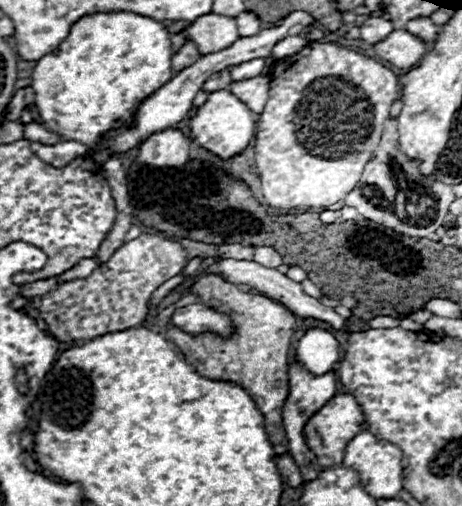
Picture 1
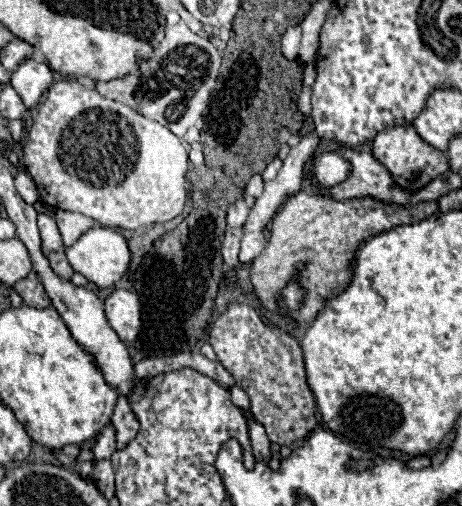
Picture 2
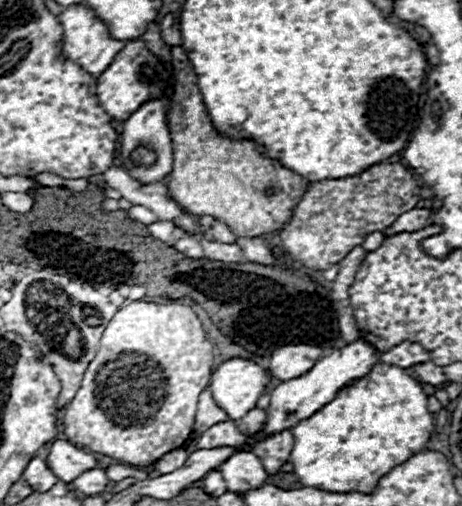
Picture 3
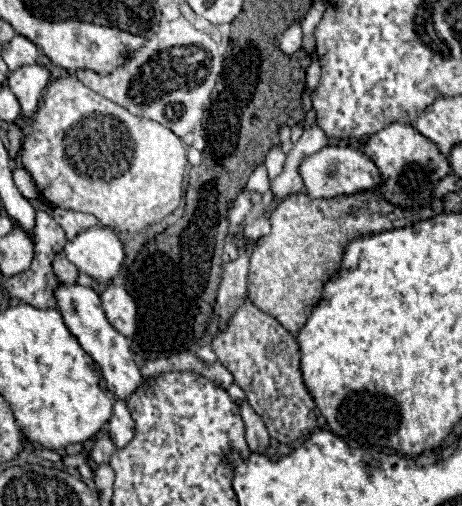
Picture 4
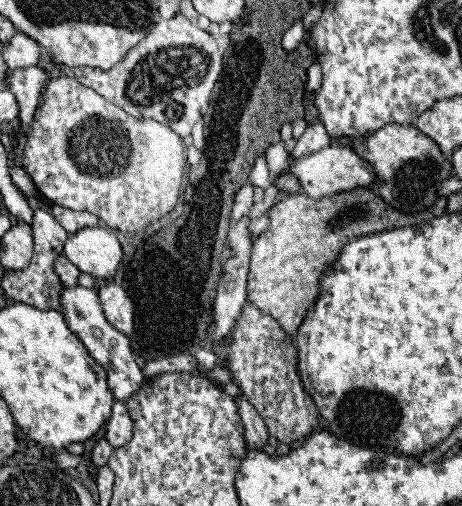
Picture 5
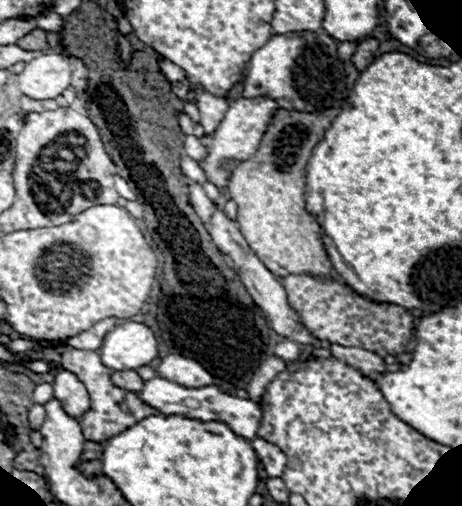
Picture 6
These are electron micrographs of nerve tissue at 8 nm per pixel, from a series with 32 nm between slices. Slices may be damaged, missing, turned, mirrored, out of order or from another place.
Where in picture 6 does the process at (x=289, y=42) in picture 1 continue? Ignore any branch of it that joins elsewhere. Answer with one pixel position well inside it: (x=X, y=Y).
(x=20, y=345)

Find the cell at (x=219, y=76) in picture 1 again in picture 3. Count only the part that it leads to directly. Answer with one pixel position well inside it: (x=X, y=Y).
(x=253, y=420)

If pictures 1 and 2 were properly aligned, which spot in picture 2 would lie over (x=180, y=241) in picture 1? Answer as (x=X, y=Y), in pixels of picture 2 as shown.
(x=218, y=304)

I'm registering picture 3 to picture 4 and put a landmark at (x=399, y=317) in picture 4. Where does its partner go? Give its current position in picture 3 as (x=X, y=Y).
(x=289, y=83)

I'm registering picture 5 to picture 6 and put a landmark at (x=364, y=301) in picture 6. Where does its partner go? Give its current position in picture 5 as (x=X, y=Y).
(x=294, y=380)

